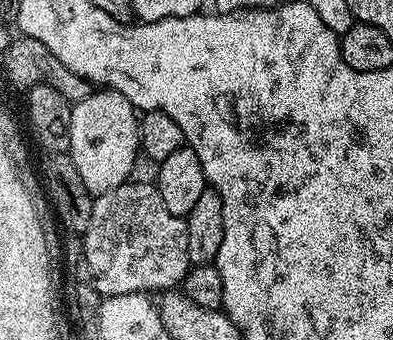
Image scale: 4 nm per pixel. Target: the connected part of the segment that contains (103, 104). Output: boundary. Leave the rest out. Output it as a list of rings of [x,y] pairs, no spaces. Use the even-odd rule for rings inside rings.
[[[99,88],[80,97],[71,107],[69,124],[69,153],[81,176],[81,184],[98,196],[117,188],[132,177],[135,157],[140,157],[139,118],[125,95],[110,88]]]

